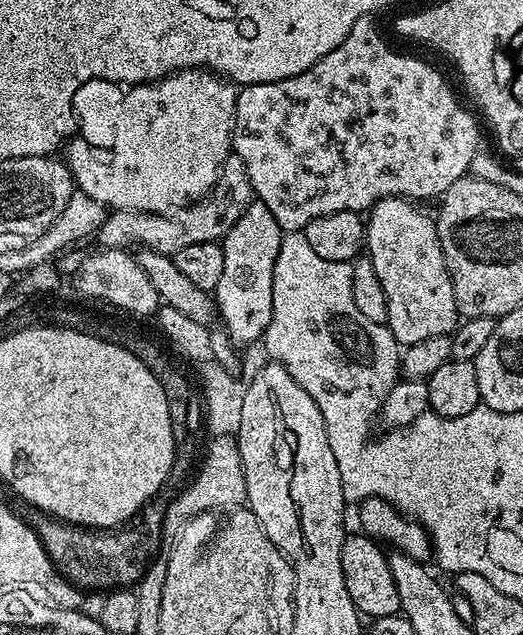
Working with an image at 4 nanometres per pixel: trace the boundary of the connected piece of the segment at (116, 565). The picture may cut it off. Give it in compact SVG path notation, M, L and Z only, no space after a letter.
M153 500L133 524L125 524L121 532L77 532L74 527L66 527L66 524L53 524L46 516L37 516L36 512L24 511L23 519L29 525L29 529L41 540L45 555L51 558L51 562L57 568L57 573L64 580L70 580L76 588L90 590L89 588L105 588L104 590L128 589L136 585L137 581L145 575L149 565L153 563L157 552L161 548L161 536L166 535L165 511L169 504L161 504L161 500Z

